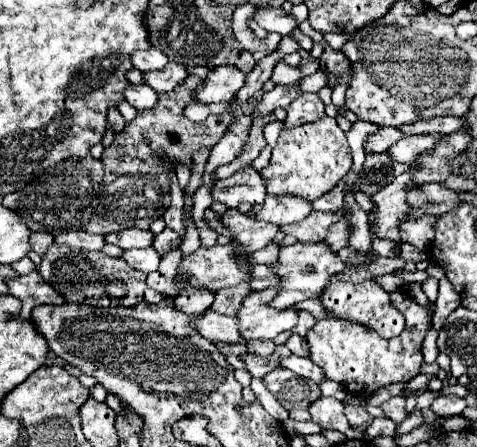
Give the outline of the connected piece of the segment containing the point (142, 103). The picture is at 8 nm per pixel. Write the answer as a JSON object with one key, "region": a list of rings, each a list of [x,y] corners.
{"region":[[[141,84],[141,86],[129,86],[125,90],[125,100],[137,110],[149,110],[157,106],[157,92],[153,92],[153,88]]]}

